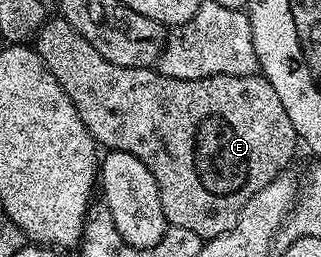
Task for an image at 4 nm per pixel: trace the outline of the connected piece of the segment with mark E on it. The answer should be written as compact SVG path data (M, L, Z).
M62 17L49 18L47 23L40 26L40 32L36 34L34 40L34 50L42 57L46 69L50 69L50 73L54 73L54 77L58 81L58 85L62 85L66 97L70 97L70 101L74 101L74 109L78 109L78 117L82 117L82 125L86 125L86 129L92 134L97 144L108 151L128 151L134 157L138 157L138 161L142 161L142 165L146 165L146 169L150 169L150 173L154 173L154 181L158 181L158 197L162 197L162 213L168 224L182 225L182 229L191 229L205 241L226 233L234 226L239 221L239 214L242 213L246 203L264 186L285 174L289 170L287 168L288 162L296 155L298 136L294 125L286 113L286 108L282 106L282 100L278 97L278 93L274 93L274 85L270 85L270 81L264 78L263 74L210 75L201 79L168 79L152 67L114 65L110 61L106 61L106 57L102 57L102 53L98 53L98 49L94 49L94 45L90 45L90 41L86 41L86 37L82 37L82 33L75 31Z

